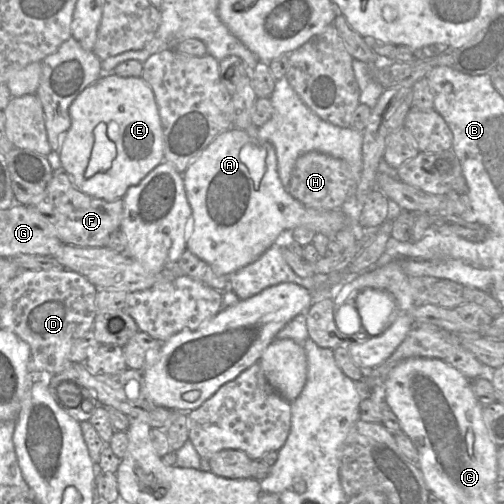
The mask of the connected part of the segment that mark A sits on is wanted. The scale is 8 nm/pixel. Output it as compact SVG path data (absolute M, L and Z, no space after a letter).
M230 128L216 136L189 164L182 176L194 219L193 232L186 242L186 249L208 263L216 275L230 275L254 262L275 243L283 231L306 227L334 239L348 224L341 209L317 210L293 198L279 178L273 145L258 140L245 130Z

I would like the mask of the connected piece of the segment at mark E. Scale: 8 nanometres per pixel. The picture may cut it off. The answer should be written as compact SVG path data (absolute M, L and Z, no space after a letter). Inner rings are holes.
M102 73L102 76L98 78L95 82L87 86L71 103L69 107L69 116L71 120L71 126L67 133L64 136L64 140L61 144L60 148L60 160L62 164L62 170L65 171L68 176L71 178L74 186L84 194L87 194L91 197L103 199L106 201L115 201L117 199L122 199L127 191L127 189L131 186L137 185L140 183L140 181L150 172L152 171L156 166L161 164L164 161L164 138L163 138L163 127L159 115L158 106L155 100L154 93L151 89L151 87L141 78L141 77L121 77L119 75L116 75L114 73ZM110 121L115 121L118 123L119 126L119 133L118 138L115 142L117 154L115 159L113 160L111 167L105 171L105 172L98 172L95 175L93 175L90 178L85 177L85 171L91 156L92 148L94 145L94 134L93 130L96 127L97 124L100 122L108 123Z

